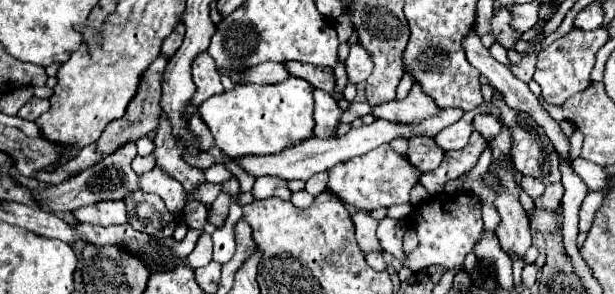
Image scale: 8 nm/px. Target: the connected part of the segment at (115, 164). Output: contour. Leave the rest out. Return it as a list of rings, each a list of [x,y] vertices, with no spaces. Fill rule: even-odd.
[[[127,143],[127,147],[117,149],[109,157],[105,157],[101,163],[93,165],[91,169],[79,173],[77,177],[61,183],[61,185],[51,185],[47,191],[33,191],[35,197],[41,201],[41,205],[49,205],[53,211],[75,211],[85,205],[93,205],[99,201],[117,201],[125,199],[125,195],[139,191],[139,175],[133,171],[131,163],[137,157],[137,147],[135,143]]]

